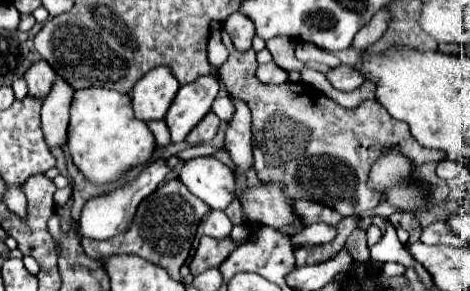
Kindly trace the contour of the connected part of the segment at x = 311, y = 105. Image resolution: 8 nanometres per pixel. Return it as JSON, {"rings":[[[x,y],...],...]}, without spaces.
{"rings":[[[223,31],[223,43],[229,49],[229,59],[221,65],[221,81],[227,85],[229,93],[233,97],[239,97],[247,103],[251,109],[251,133],[253,133],[253,167],[261,181],[283,181],[285,193],[289,199],[311,199],[319,201],[323,205],[329,205],[337,209],[343,217],[361,215],[367,209],[373,209],[381,201],[381,193],[369,189],[369,169],[371,165],[387,151],[395,149],[399,155],[409,157],[411,169],[421,167],[423,163],[441,161],[447,157],[447,153],[439,149],[427,149],[419,145],[413,135],[409,133],[409,125],[403,121],[393,119],[383,105],[377,101],[363,101],[357,109],[343,109],[335,105],[329,97],[319,93],[315,87],[307,83],[283,83],[283,85],[263,85],[255,77],[257,59],[255,51],[237,51],[229,39],[229,35]]]}

